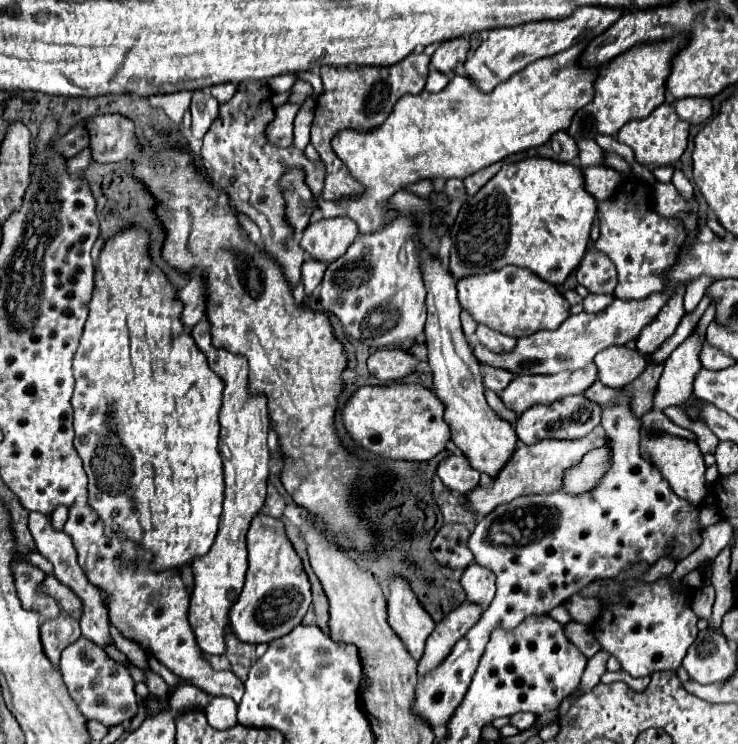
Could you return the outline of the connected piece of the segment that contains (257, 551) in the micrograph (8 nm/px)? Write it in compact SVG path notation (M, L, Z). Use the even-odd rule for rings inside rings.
M257 514L247 532L249 570L243 592L229 612L229 626L241 642L269 643L301 624L311 604L311 584L281 520Z

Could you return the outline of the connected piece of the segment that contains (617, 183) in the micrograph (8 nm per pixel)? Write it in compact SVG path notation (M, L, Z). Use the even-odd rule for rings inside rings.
M583 168L585 188L597 200L609 200L621 188L621 174L611 168Z

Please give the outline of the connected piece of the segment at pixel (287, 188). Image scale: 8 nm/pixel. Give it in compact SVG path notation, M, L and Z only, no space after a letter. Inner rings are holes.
M293 168L285 172L285 176L281 176L279 184L285 196L285 220L289 220L289 226L295 232L303 232L313 212L311 192L305 184L305 174L301 172L301 168Z

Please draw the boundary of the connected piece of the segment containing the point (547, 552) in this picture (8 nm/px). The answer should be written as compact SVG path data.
M619 400L619 404L607 406L603 410L601 426L613 440L613 468L603 478L599 488L583 496L567 496L563 492L519 496L517 500L501 504L485 518L477 520L469 536L469 550L473 552L475 562L479 566L493 570L493 574L497 576L497 594L481 614L479 622L465 634L465 638L461 638L455 644L455 648L441 662L441 666L419 678L413 710L421 714L433 728L447 724L455 708L461 704L465 690L471 682L471 674L477 670L479 658L495 628L513 630L525 616L547 614L551 608L559 606L569 596L577 594L589 582L599 578L615 578L631 562L643 560L653 564L667 552L667 546L673 546L673 558L681 560L701 544L701 526L697 520L697 508L677 498L677 494L669 488L661 472L645 458L641 458L639 454L641 426L637 422L637 416L631 414L627 400Z

